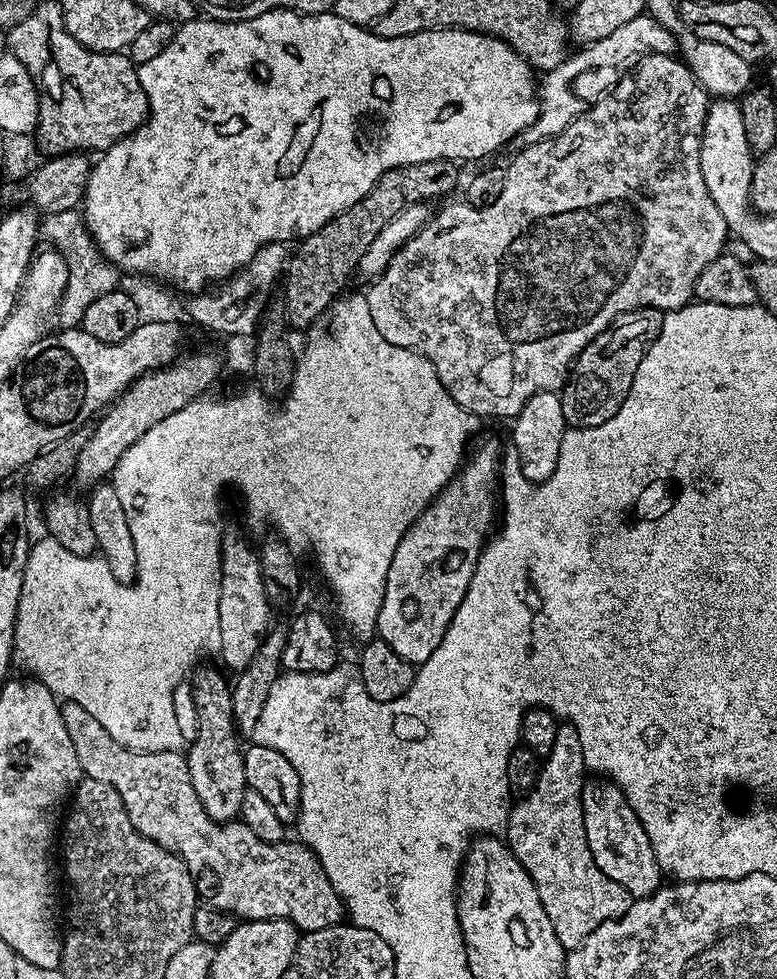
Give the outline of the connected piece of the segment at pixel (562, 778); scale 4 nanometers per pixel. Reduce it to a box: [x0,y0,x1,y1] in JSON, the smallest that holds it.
[506,723,634,950]

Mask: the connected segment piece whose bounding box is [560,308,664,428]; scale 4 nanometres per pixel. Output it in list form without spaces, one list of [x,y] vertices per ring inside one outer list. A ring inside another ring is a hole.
[[[639,308],[627,312],[576,355],[568,383],[560,392],[562,414],[568,428],[602,426],[602,422],[618,414],[634,382],[634,374],[638,374],[638,368],[642,366],[646,350],[656,341],[663,325],[664,313],[659,308]]]

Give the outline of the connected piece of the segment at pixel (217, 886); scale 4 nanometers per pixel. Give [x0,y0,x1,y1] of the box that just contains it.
[60,702,346,933]

